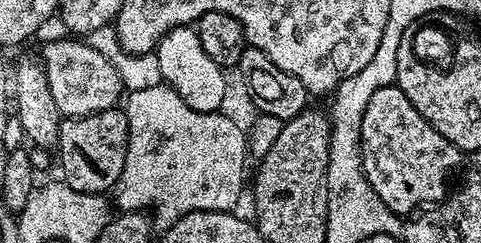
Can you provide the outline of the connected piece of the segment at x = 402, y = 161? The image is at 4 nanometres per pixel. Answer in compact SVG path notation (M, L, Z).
M395 86L377 90L366 105L366 114L362 114L360 157L374 194L401 218L415 213L421 206L432 206L443 200L449 191L448 175L462 164L460 149L442 138L442 134L414 110L410 98Z

